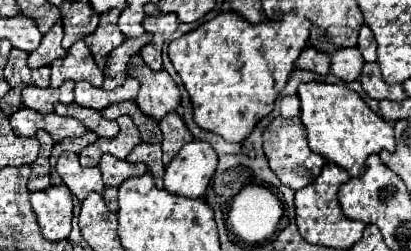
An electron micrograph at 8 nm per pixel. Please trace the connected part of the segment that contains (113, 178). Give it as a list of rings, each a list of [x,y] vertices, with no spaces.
[[[105,154],[99,162],[99,170],[103,172],[103,182],[105,182],[105,192],[103,192],[103,198],[105,198],[105,204],[111,212],[117,212],[119,206],[117,206],[117,188],[123,180],[131,178],[131,176],[141,176],[147,172],[147,168],[143,164],[133,164],[133,162],[127,162],[127,160],[117,160],[115,156],[109,156]]]

